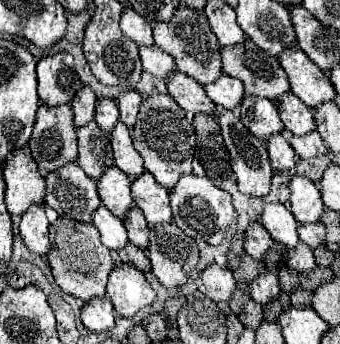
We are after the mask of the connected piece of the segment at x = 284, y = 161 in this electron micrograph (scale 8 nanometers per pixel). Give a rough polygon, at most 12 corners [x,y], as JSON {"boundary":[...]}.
{"boundary":[[284,136],[268,138],[274,170],[292,172],[296,152]]}

